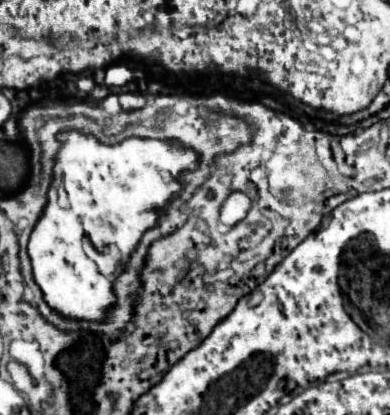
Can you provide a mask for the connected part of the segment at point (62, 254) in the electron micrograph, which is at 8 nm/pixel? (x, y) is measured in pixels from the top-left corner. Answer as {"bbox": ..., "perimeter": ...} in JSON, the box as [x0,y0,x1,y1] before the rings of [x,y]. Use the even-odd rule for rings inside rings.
{"bbox":[29,130,197,320],"perimeter":[[[79,130],[59,134],[59,140],[61,150],[49,188],[49,200],[29,238],[33,276],[47,304],[59,314],[73,320],[103,320],[105,312],[115,304],[111,290],[115,278],[103,276],[99,266],[85,254],[81,246],[83,234],[87,234],[97,248],[109,248],[109,244],[113,244],[123,256],[129,256],[143,232],[157,224],[153,210],[163,208],[181,190],[177,176],[181,170],[193,170],[197,166],[197,154],[163,140],[141,138],[127,138],[115,146],[103,146],[93,136],[85,136]],[[161,170],[167,170],[173,180],[163,182]]]}

